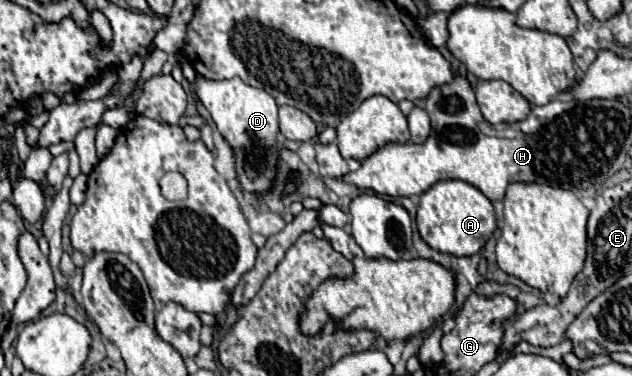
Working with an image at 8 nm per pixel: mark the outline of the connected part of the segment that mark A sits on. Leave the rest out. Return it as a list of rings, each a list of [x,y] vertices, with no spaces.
[[[442,180],[420,196],[416,226],[430,248],[452,256],[472,256],[480,252],[496,230],[496,214],[490,200],[472,184],[462,180]]]

